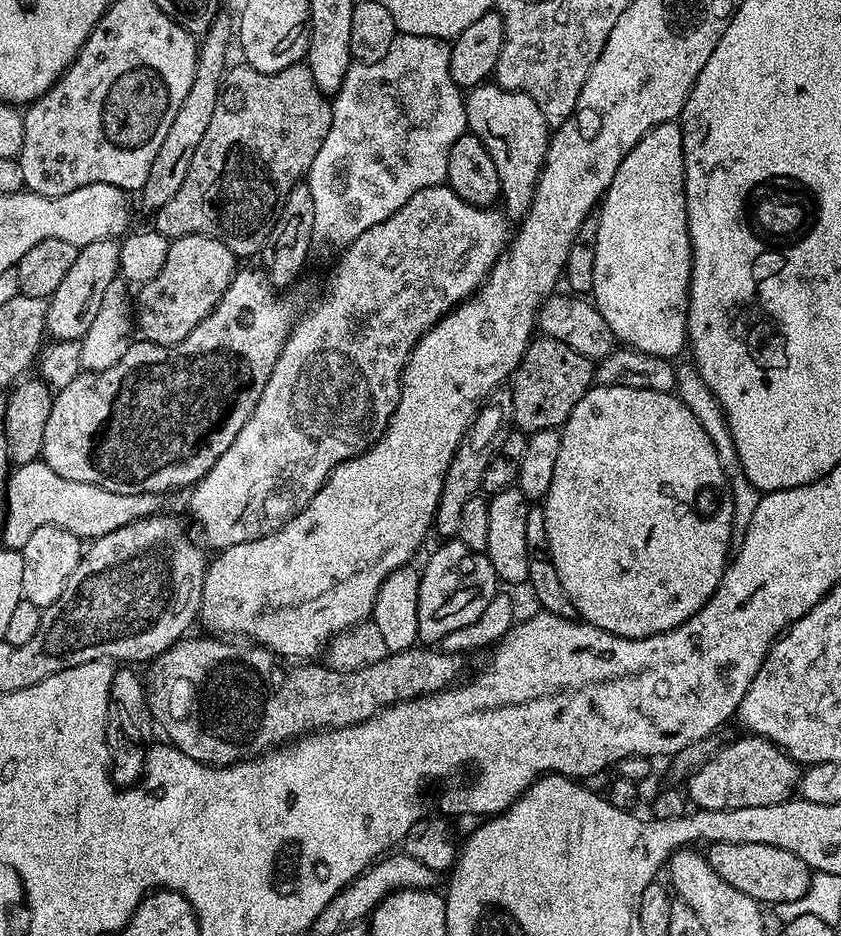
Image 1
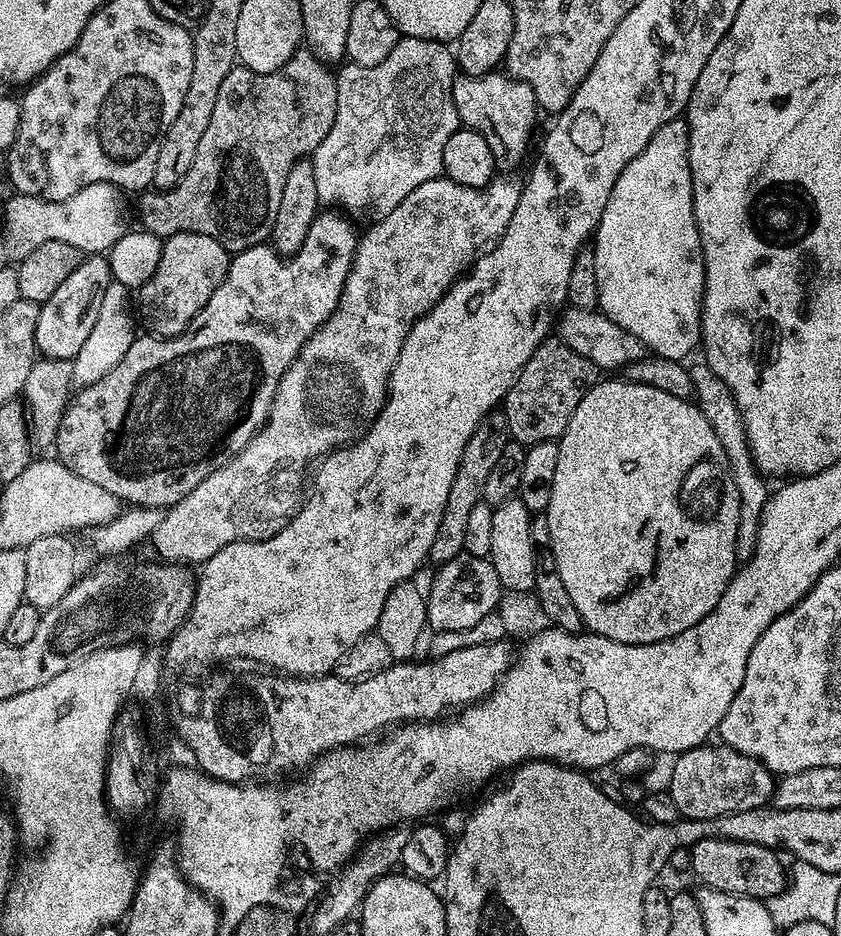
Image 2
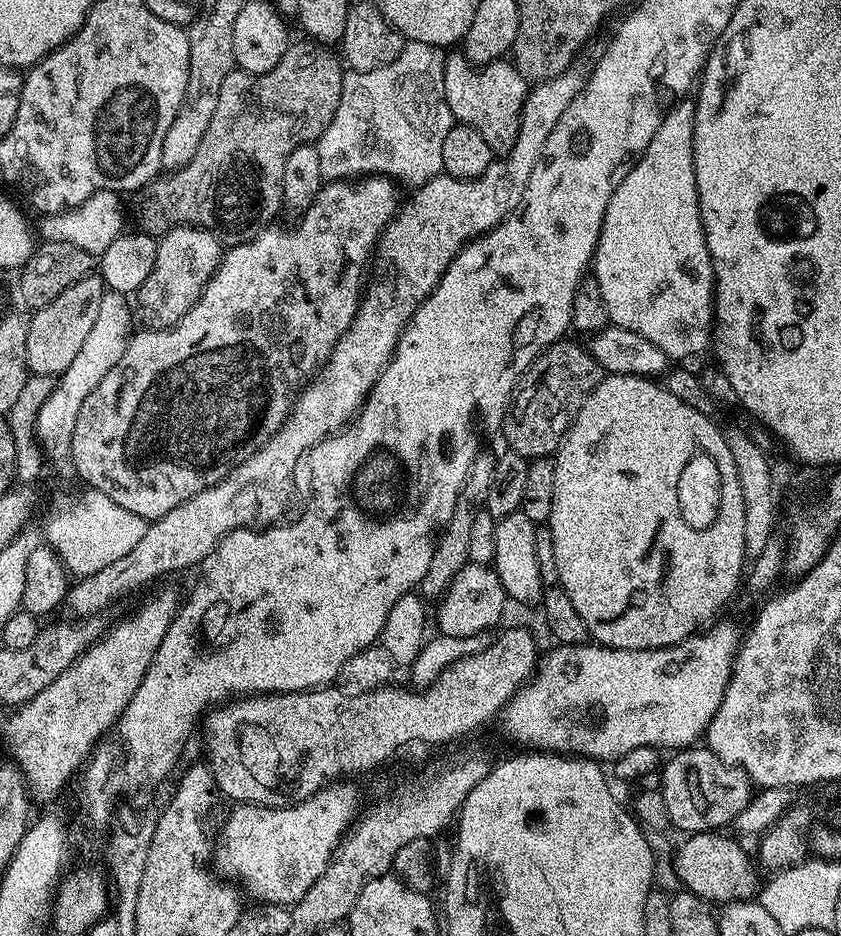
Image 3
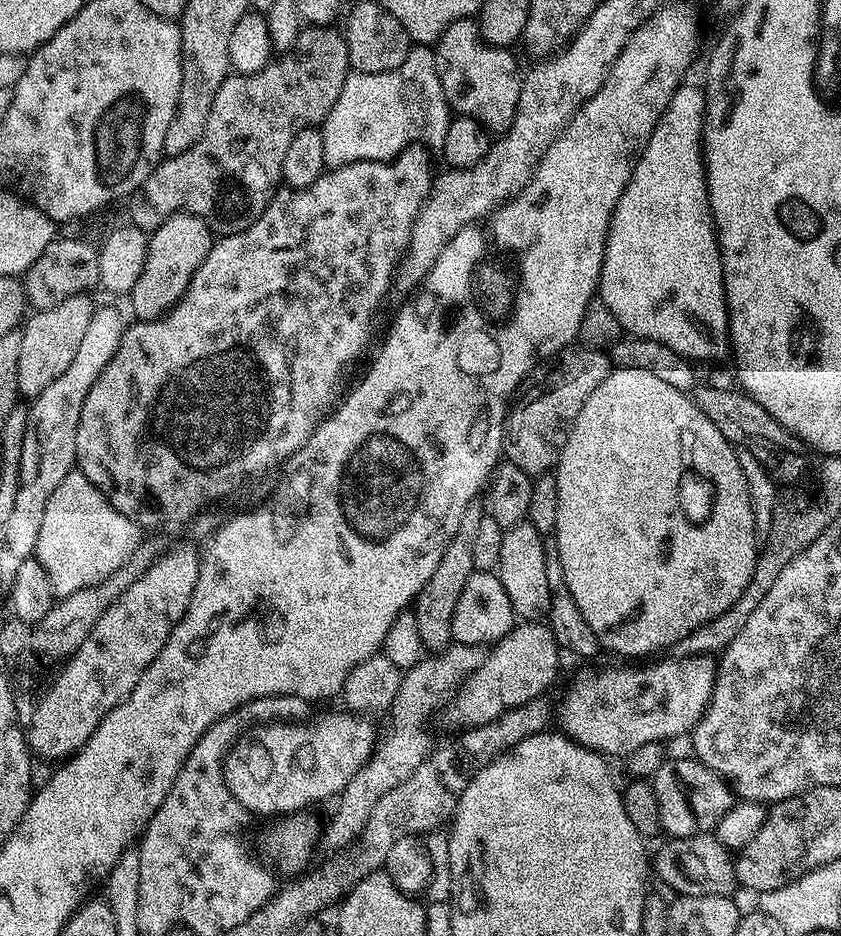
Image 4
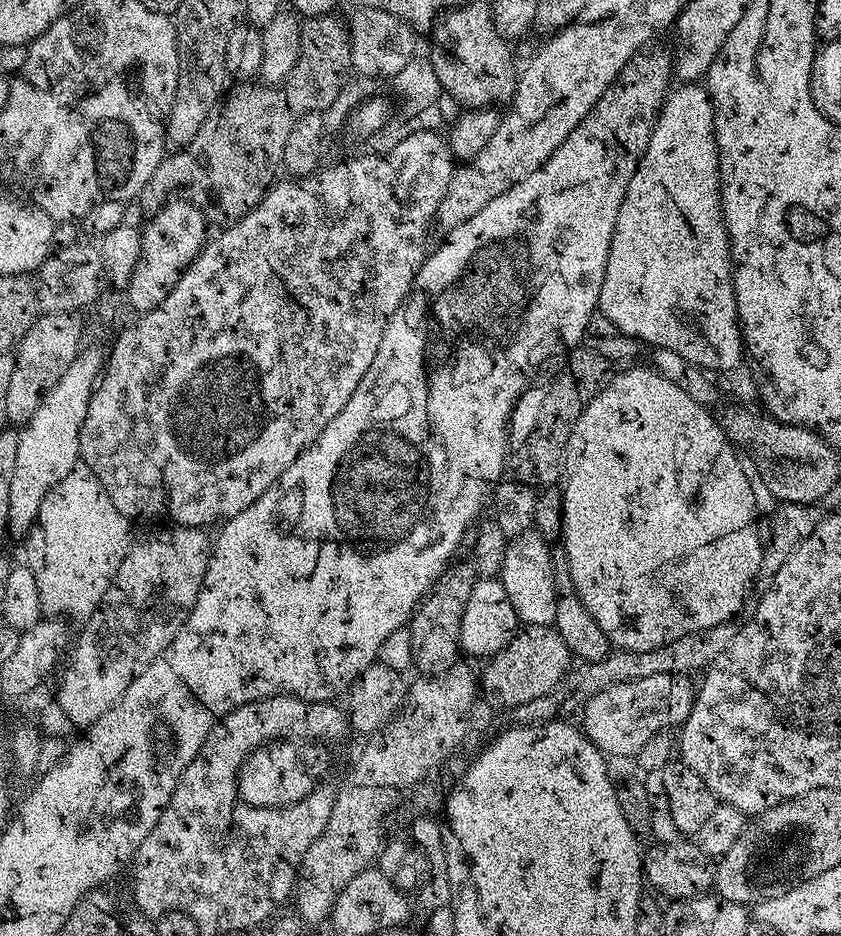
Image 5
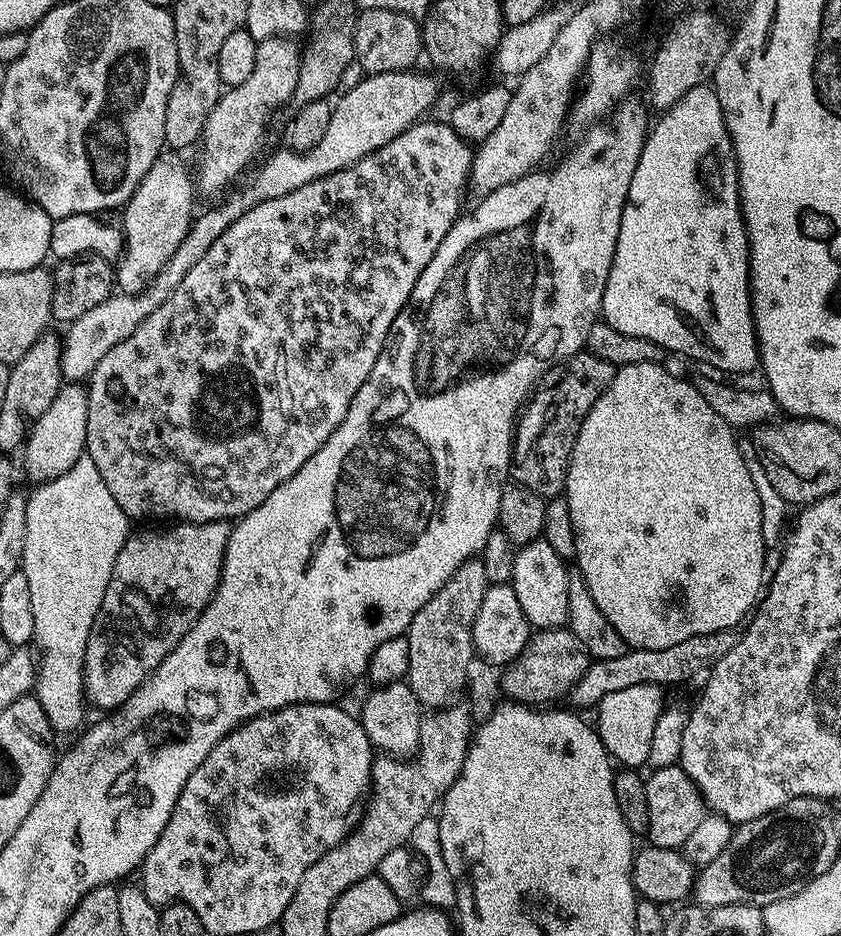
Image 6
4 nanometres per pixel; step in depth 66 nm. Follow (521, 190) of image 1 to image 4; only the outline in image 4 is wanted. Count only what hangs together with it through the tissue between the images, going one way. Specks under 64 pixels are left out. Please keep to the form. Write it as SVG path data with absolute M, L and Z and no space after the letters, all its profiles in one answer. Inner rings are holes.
M469 18L454 22L442 34L442 38L434 45L436 53L436 65L438 66L438 78L442 82L444 97L449 109L453 113L474 118L478 123L488 129L492 134L503 134L514 122L514 114L520 97L520 85L522 83L522 68L516 65L513 54L507 48L496 48L488 44L482 38L479 23Z

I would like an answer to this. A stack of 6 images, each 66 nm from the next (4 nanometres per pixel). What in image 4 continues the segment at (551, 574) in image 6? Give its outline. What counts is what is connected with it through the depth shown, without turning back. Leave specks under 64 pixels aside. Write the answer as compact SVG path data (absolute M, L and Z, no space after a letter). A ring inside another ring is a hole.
M527 522L507 529L502 538L502 555L498 557L495 573L502 582L502 590L506 590L506 598L510 598L513 613L521 621L540 622L548 614L554 580L548 577L548 556L544 553L544 540L540 531Z

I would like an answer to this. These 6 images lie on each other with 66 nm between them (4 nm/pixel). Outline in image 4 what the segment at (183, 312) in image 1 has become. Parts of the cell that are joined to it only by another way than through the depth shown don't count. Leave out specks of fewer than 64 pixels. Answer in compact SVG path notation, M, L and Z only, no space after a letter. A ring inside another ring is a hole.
M175 212L158 230L147 237L145 266L131 293L132 312L137 321L165 316L188 293L192 276L202 266L214 243L214 233L207 222L188 212Z

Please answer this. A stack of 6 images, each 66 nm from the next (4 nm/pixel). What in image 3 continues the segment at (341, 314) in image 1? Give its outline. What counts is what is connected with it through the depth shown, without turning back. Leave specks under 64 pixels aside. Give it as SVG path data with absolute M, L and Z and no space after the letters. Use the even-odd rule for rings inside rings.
M573 66L554 78L541 80L529 91L514 146L507 154L493 159L492 165L481 176L473 180L459 180L441 174L415 189L409 200L407 197L403 207L384 227L384 232L380 235L380 243L374 249L375 259L377 261L380 259L380 280L374 281L373 284L371 281L367 285L354 322L344 331L344 337L336 343L328 363L309 379L313 380L304 389L303 387L299 389L292 411L289 412L283 426L246 462L242 462L230 475L222 478L222 482L194 494L194 498L170 510L170 514L151 521L146 534L142 534L141 540L136 543L134 550L130 550L130 554L118 558L118 562L110 562L110 566L98 570L92 576L77 579L69 587L63 603L65 609L69 608L76 615L73 617L96 618L104 607L114 603L119 596L124 596L127 592L132 592L135 588L140 588L143 584L166 575L167 572L180 572L183 568L192 567L195 569L203 564L204 559L218 546L221 538L234 530L239 528L263 530L279 521L276 519L287 510L288 499L292 496L292 479L296 476L296 463L300 459L301 463L308 449L315 446L319 440L326 439L333 432L339 432L341 428L347 428L360 415L365 400L378 382L380 371L384 369L385 364L391 362L393 354L396 353L396 343L400 341L404 328L412 321L412 315L416 313L420 303L439 286L442 274L448 269L452 259L460 253L460 249L468 241L475 240L477 236L483 236L491 228L498 227L520 205L534 170L544 159L546 138L550 138L554 126L558 126L558 118L566 114L566 106L570 106L570 102L574 102L576 95L584 89L586 76L578 69L579 67Z

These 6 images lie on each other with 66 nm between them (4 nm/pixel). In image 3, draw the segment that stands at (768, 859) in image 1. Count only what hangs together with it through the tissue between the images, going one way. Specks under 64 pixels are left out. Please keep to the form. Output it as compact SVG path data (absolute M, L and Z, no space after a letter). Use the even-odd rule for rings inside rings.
M723 831L693 832L685 835L676 852L676 876L683 887L696 896L716 906L725 906L735 901L751 901L762 887L761 873L755 859L740 848L739 839L731 840Z

